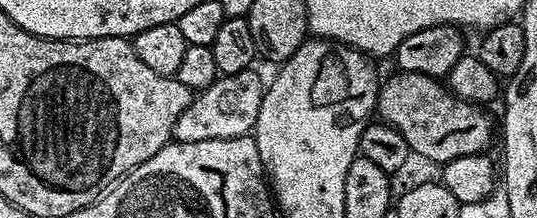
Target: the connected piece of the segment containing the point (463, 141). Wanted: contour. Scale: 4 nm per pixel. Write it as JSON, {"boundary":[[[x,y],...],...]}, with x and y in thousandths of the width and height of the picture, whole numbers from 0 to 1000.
{"boundary":[[[737,330],[737,353],[728,353],[711,376],[706,399],[706,459],[702,518],[719,569],[728,573],[747,619],[754,619],[754,656],[762,656],[767,706],[775,725],[790,720],[795,739],[831,748],[844,729],[858,729],[866,711],[901,697],[914,647],[914,537],[909,505],[898,482],[885,482],[877,463],[853,459],[845,427],[832,404],[823,367],[784,344],[782,335]]]}

